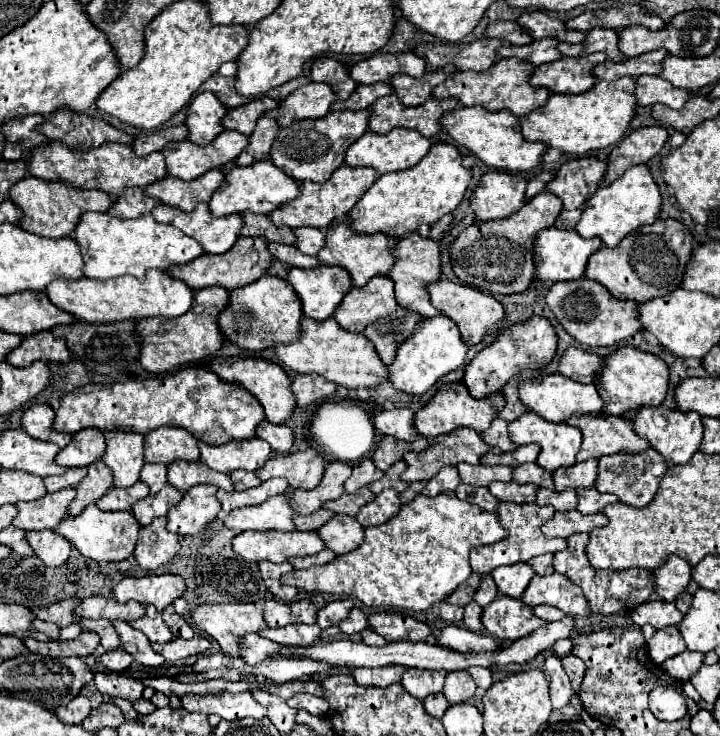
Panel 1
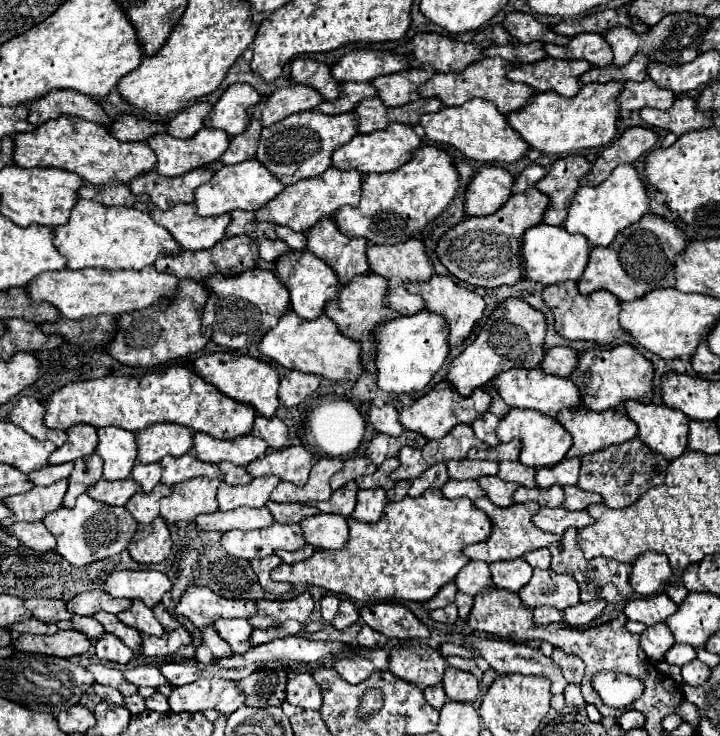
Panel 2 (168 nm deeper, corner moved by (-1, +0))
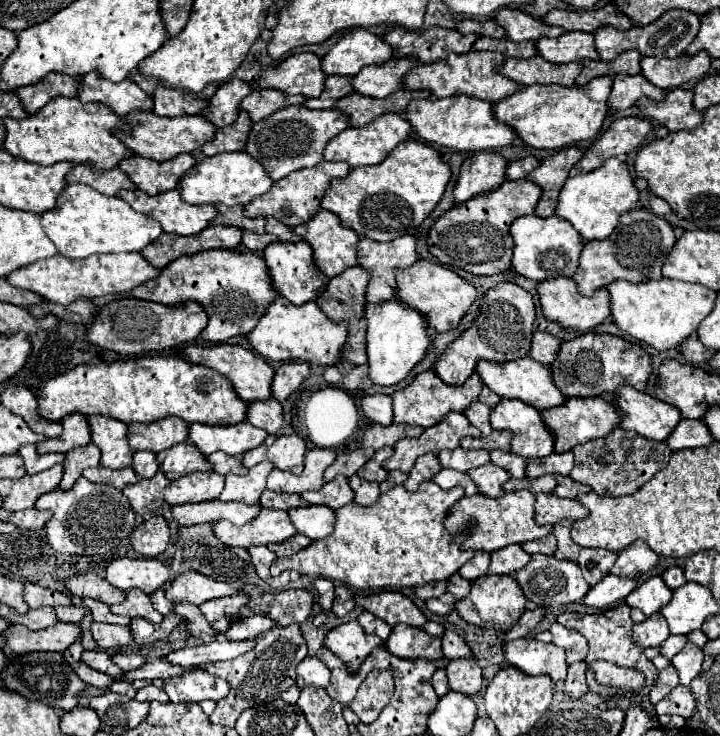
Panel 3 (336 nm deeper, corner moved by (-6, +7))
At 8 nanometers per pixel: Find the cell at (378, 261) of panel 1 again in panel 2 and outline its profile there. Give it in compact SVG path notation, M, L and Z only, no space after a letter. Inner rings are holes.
M332 217L320 219L312 229L306 231L308 239L308 251L312 251L316 257L326 261L336 273L342 285L346 285L350 279L358 275L372 273L368 269L368 241L362 237L346 237L336 227L336 221Z

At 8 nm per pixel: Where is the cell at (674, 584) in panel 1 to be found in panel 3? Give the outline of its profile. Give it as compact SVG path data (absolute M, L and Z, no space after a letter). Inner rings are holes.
M635 540L629 548L623 548L617 554L617 562L609 570L609 574L617 574L625 578L645 576L649 570L655 568L657 560L659 556L643 540Z

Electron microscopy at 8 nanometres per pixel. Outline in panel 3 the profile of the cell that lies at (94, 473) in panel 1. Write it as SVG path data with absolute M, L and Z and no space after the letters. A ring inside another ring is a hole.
M91 442L81 448L73 448L73 452L67 452L65 464L63 464L63 478L61 478L59 488L69 490L85 468L99 466L99 458L101 458L101 452Z

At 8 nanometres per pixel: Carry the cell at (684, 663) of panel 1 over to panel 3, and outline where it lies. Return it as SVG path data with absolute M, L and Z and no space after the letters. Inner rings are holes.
M669 636L669 638L659 646L659 650L661 650L661 654L663 654L667 660L671 660L677 652L681 652L681 648L685 646L685 642L687 642L687 636Z

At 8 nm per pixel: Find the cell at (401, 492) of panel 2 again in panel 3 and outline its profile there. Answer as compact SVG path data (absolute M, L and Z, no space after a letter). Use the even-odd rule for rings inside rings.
M393 470L393 472L389 472L389 474L387 474L387 478L379 484L379 490L381 490L381 492L387 492L387 490L391 490L393 486L403 484L403 482L405 482L405 478L407 478L407 474Z

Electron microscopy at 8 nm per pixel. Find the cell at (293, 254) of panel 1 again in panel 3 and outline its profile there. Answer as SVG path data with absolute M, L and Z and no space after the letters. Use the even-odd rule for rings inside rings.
M243 230L243 238L241 238L241 244L251 250L251 252L261 252L267 244L275 242L277 238L269 236L269 234L255 234L255 232L249 232L249 230Z

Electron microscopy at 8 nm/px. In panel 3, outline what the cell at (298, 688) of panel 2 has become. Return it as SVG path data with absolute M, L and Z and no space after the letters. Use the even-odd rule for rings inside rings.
M307 656L297 664L297 686L309 686L315 684L319 688L327 688L329 684L329 668L315 656Z

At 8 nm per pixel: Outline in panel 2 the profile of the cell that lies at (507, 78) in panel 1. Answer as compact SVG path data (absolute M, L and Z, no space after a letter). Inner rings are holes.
M486 57L478 63L468 65L462 75L460 73L436 73L432 79L428 79L424 85L418 87L420 97L438 97L444 105L464 105L466 101L480 97L486 101L492 101L502 115L508 115L508 111L522 109L528 99L536 93L532 87L524 83L514 83L508 79L508 71L512 69L512 63L504 61L502 57Z

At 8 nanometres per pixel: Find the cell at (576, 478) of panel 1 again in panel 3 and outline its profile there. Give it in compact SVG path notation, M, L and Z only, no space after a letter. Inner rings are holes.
M563 452L563 454L549 454L545 458L529 458L525 474L529 478L537 478L541 474L561 474L567 476L573 468L573 452Z

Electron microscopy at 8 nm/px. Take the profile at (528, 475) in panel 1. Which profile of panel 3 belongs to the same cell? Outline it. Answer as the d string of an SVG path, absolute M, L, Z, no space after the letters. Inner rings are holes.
M491 450L491 464L505 468L511 476L523 478L525 476L525 458L513 454L513 452L503 452L503 450Z

